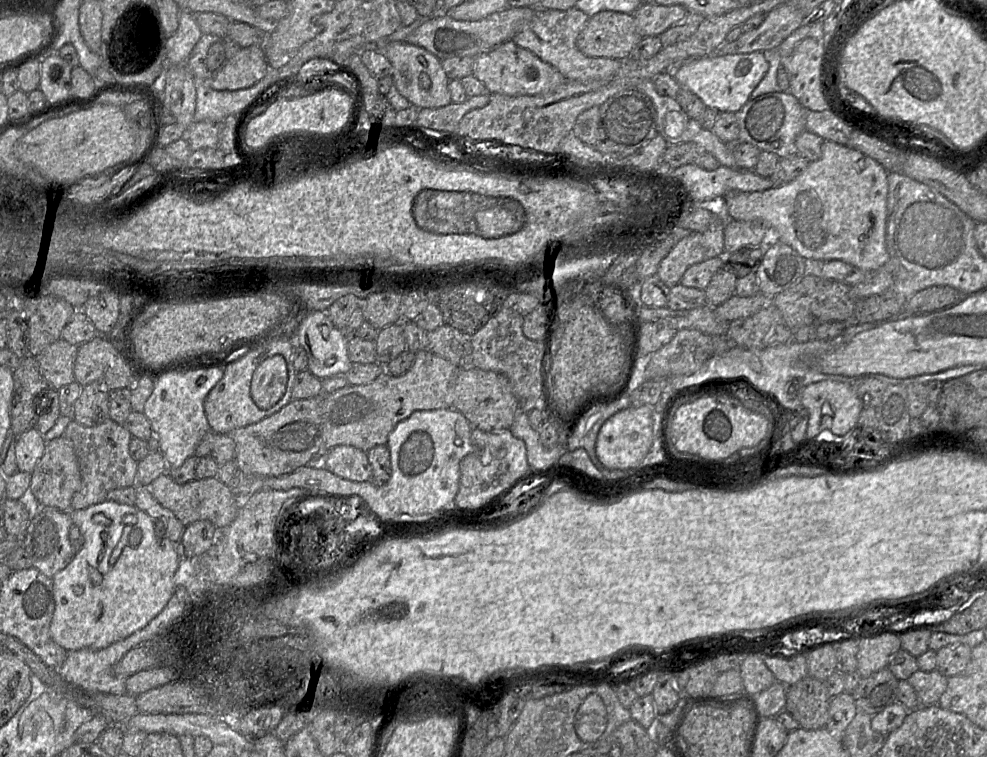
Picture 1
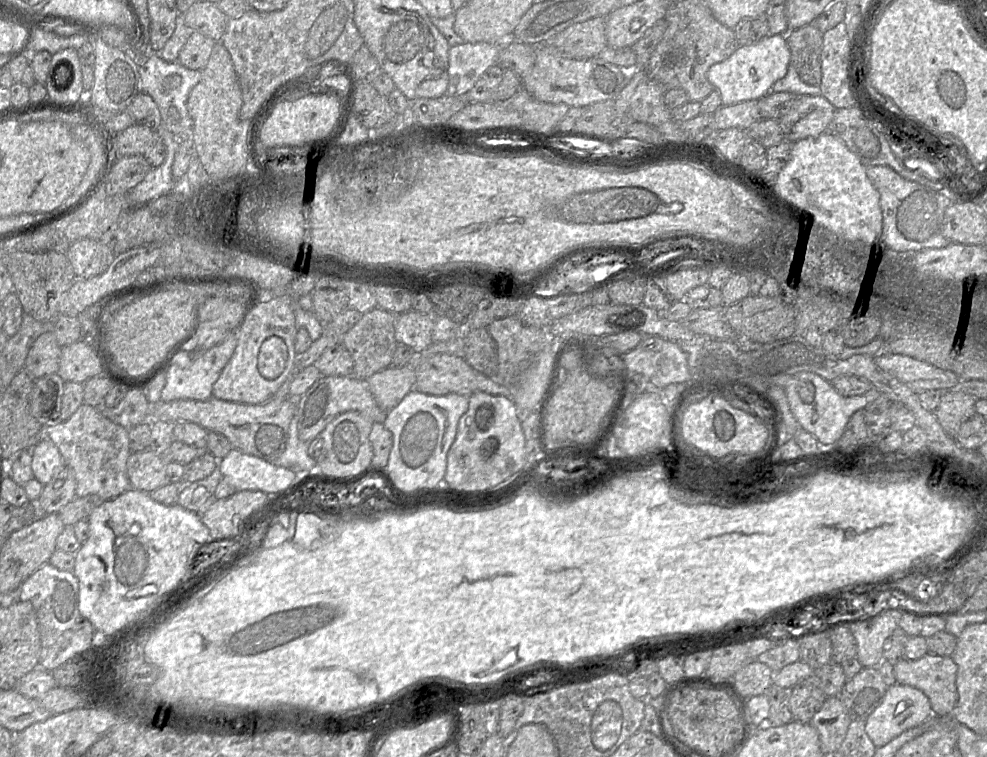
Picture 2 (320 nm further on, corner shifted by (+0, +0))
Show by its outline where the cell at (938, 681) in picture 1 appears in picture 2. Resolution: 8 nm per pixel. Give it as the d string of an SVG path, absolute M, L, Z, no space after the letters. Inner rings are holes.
M927 653L917 660L901 658L893 664L898 684L921 690L930 700L937 717L952 717L958 700L957 665L952 656Z

